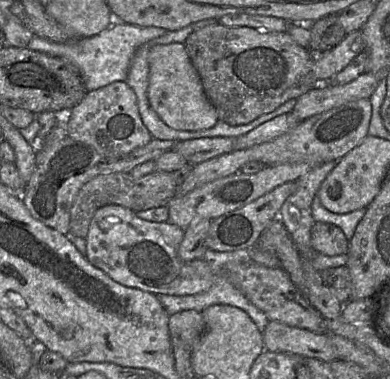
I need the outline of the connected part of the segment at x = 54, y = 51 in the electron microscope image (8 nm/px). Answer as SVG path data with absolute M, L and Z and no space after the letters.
M116 20L96 36L71 38L64 43L53 42L33 35L27 47L30 50L58 57L74 65L81 74L87 92L90 92L116 81L125 82L131 61L138 48L152 39L163 36L166 32L167 30L163 28L136 26Z

